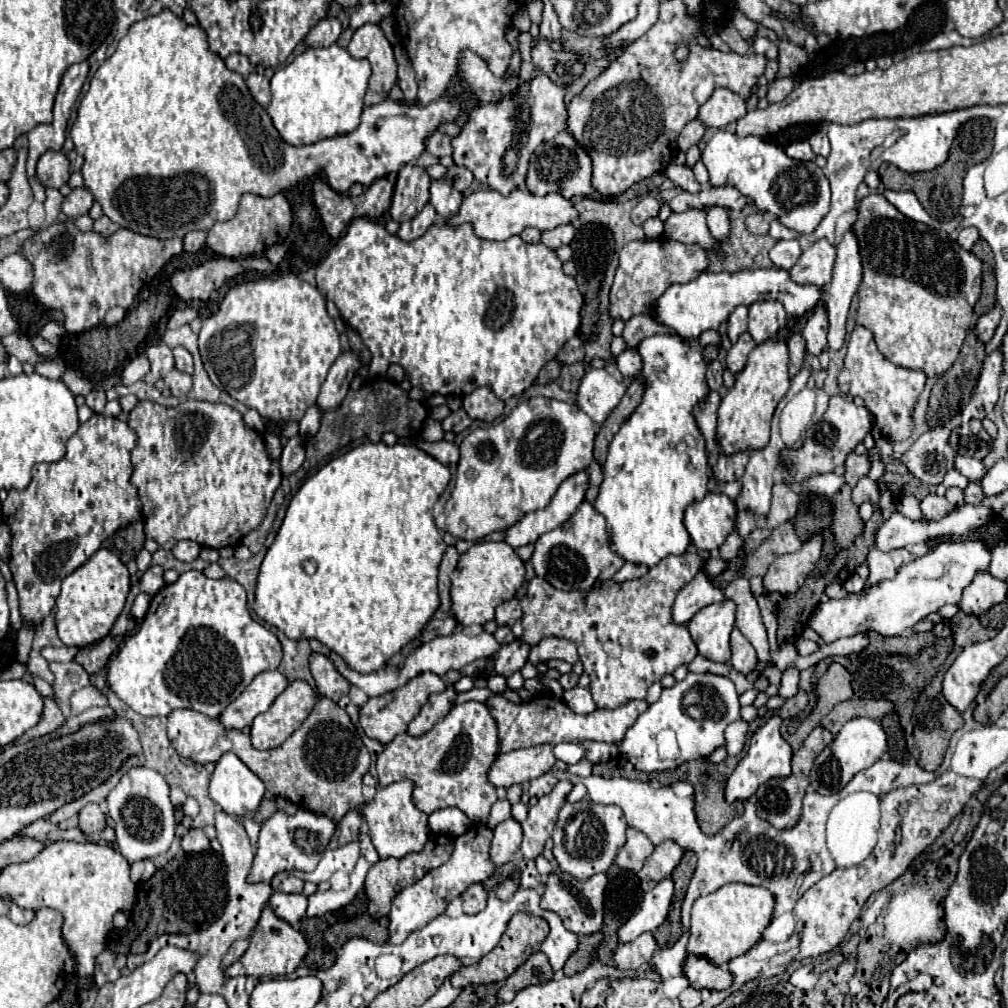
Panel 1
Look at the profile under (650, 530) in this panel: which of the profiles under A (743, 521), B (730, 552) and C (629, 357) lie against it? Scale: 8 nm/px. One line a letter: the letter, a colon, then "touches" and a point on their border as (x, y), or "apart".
A: apart
B: apart
C: touches (641, 362)

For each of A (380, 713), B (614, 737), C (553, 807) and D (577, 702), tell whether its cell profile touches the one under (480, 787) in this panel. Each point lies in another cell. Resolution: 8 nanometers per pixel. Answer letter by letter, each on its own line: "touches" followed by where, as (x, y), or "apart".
A: touches (394, 737)
B: touches (496, 725)
C: apart
D: apart

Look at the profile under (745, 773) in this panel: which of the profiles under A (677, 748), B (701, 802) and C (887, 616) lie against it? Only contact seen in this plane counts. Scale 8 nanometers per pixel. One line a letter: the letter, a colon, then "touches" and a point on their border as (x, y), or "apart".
A: apart
B: touches (736, 766)
C: apart

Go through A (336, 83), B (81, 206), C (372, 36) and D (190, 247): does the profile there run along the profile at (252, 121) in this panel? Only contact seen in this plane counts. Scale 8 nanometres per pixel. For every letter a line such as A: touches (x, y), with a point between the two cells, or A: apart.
A: touches (315, 141)
B: touches (90, 193)
C: touches (376, 103)
D: touches (194, 230)

